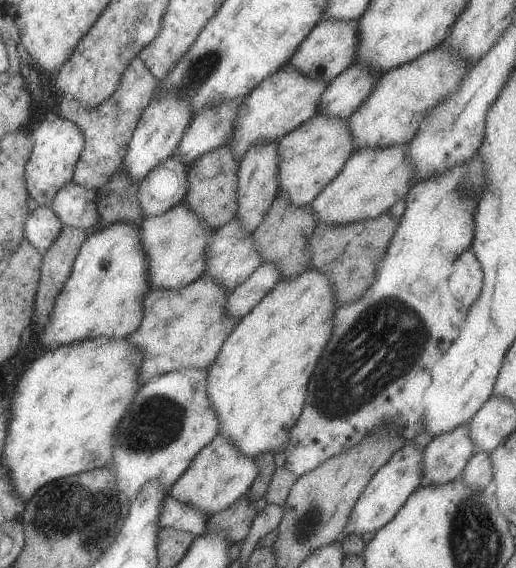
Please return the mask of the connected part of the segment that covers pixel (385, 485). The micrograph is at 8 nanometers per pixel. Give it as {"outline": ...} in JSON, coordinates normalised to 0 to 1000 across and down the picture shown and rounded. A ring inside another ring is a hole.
{"outline":[[[789,778],[723,836],[684,893],[659,954],[676,942],[731,937],[769,905],[789,879],[812,859],[822,840],[822,789]]]}

